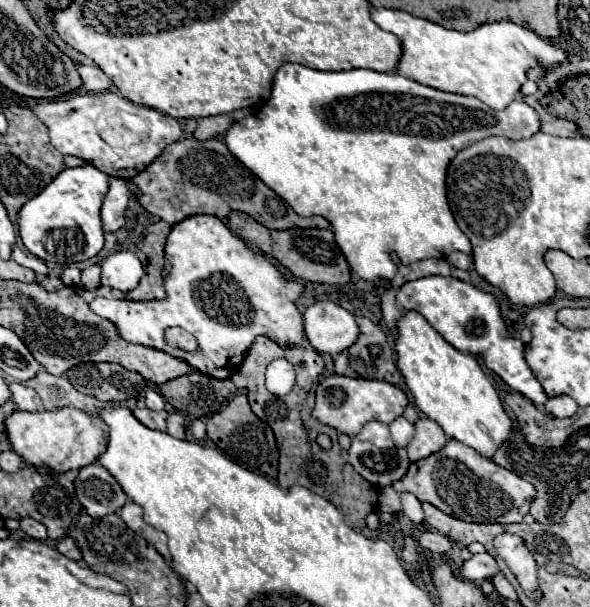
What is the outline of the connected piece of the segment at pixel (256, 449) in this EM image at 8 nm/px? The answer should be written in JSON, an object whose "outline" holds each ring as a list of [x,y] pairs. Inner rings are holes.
{"outline":[[[236,395],[226,405],[224,411],[212,415],[206,423],[206,433],[230,461],[238,463],[240,467],[244,467],[248,471],[266,475],[270,479],[276,477],[276,473],[278,473],[278,447],[274,441],[274,433],[268,427],[268,435],[266,435],[266,425],[264,425],[264,421],[260,421],[252,413],[246,395]]]}

